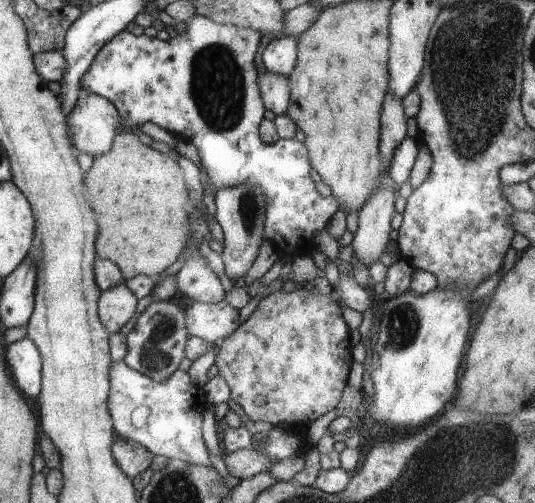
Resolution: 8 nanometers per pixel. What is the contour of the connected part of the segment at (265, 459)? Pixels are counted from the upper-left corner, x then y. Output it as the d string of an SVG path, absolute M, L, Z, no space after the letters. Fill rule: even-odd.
M255 448L227 453L223 459L230 474L240 480L265 473L275 463L264 451L260 452Z

